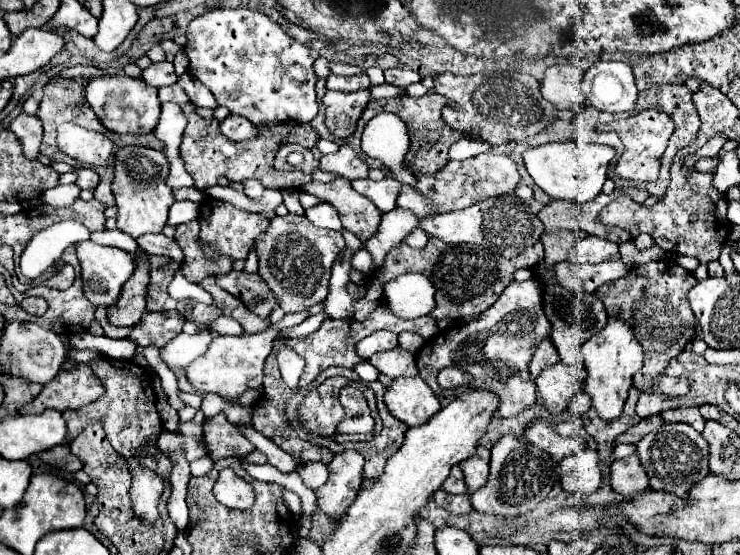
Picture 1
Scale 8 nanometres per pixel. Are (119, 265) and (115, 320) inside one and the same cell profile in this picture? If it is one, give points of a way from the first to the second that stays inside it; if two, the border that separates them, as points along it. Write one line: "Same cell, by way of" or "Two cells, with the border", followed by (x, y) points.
Two cells, with the border (107, 308), (117, 301), (123, 284), (133, 275), (136, 263)

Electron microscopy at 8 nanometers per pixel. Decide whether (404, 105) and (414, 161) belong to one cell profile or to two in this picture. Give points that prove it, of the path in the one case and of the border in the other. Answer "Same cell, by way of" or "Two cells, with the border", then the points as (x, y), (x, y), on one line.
Same cell, by way of (418, 158)

